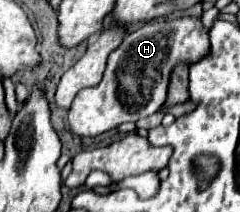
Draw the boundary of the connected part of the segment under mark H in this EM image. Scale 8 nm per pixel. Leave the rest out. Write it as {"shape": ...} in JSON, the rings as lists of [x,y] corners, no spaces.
{"shape":[[[181,17],[181,19],[157,19],[151,23],[141,25],[139,29],[125,35],[121,45],[109,55],[107,69],[103,73],[103,79],[97,87],[83,89],[79,97],[75,97],[75,103],[69,109],[69,125],[71,131],[79,137],[97,137],[109,129],[115,129],[117,125],[125,121],[139,121],[143,117],[153,115],[167,99],[167,79],[171,75],[171,67],[179,61],[195,63],[199,61],[209,49],[207,31],[201,27],[199,19],[193,17]]]}

